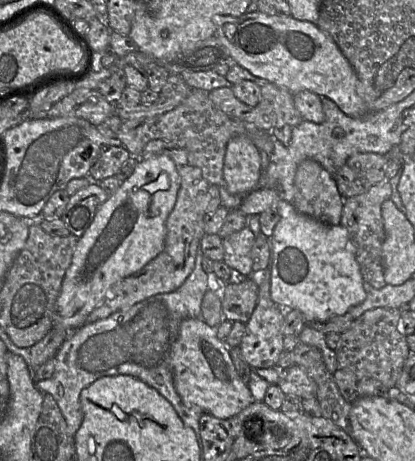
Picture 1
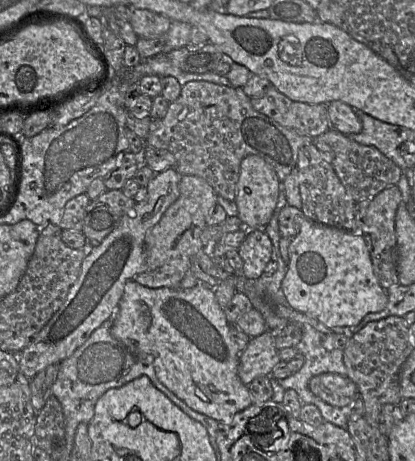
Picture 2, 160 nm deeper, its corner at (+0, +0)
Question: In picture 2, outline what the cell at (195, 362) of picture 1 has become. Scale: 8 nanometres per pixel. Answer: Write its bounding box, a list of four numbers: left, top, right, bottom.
[111,279,252,423]

